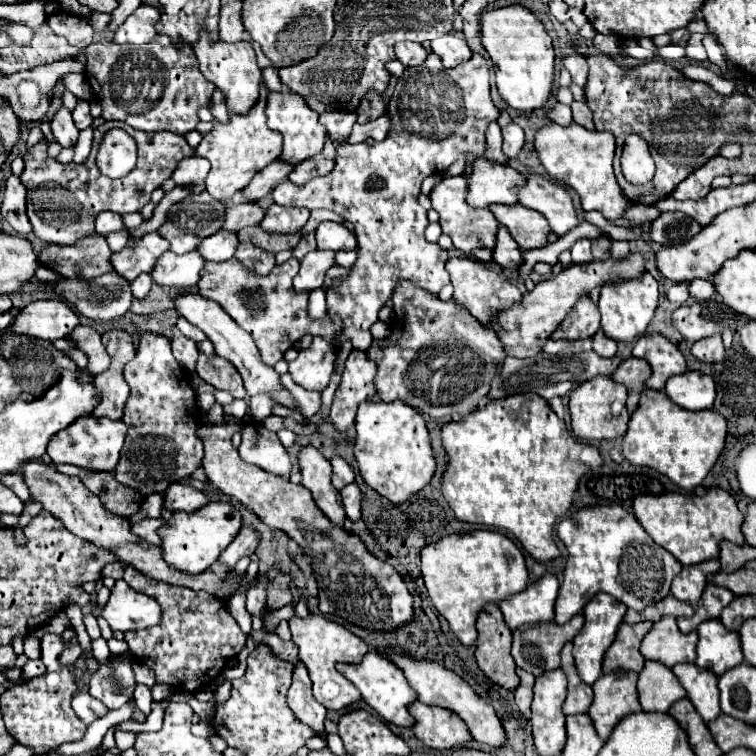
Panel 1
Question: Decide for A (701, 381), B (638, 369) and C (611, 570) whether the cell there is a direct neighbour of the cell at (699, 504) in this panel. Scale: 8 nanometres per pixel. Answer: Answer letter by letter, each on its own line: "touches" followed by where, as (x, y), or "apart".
A: apart
B: apart
C: touches (654, 540)

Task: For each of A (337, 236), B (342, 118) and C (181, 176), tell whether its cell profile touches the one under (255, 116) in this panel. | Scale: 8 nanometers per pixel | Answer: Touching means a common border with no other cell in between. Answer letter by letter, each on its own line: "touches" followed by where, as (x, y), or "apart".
A: apart
B: apart
C: touches (209, 169)

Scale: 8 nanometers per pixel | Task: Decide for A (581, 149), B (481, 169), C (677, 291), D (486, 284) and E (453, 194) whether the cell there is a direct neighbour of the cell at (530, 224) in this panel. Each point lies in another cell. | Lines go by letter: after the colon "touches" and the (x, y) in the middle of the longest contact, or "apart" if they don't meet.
A: apart
B: touches (501, 204)
C: apart
D: apart
E: touches (493, 215)

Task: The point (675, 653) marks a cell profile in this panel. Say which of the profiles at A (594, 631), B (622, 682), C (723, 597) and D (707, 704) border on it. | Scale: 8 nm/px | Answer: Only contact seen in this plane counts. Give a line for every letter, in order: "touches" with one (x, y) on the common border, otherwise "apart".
A: apart
B: apart
C: touches (680, 630)
D: touches (683, 662)

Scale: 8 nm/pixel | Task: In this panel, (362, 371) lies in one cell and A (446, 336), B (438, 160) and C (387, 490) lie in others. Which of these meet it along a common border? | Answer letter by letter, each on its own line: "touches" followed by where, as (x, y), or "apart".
A: touches (376, 369)
B: touches (359, 348)
C: touches (357, 409)

